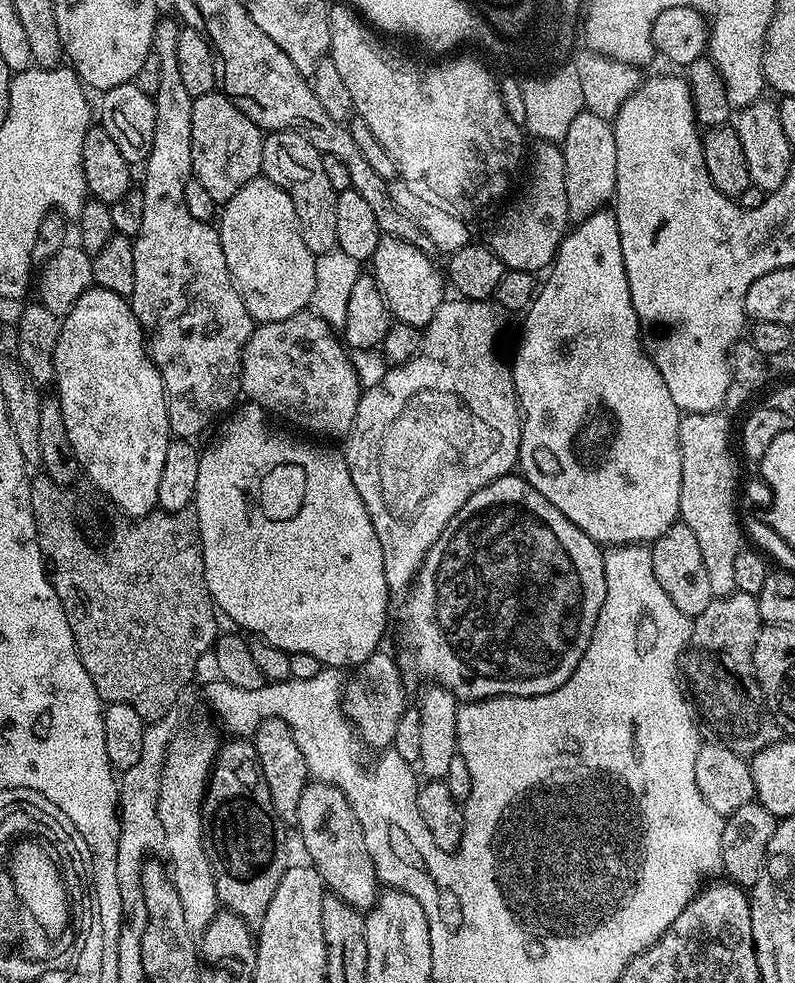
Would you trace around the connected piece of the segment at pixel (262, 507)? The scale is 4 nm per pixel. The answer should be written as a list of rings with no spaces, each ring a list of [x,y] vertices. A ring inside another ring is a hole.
[[[244,402],[241,408],[240,406],[241,404],[227,417],[229,420],[217,430],[212,445],[200,452],[198,462],[194,507],[200,527],[206,586],[212,595],[212,602],[223,615],[225,612],[237,624],[235,625],[237,629],[245,628],[240,630],[245,633],[252,632],[248,634],[270,642],[272,646],[278,646],[278,650],[289,654],[294,652],[314,654],[314,658],[318,658],[321,665],[351,670],[356,665],[366,662],[370,654],[377,652],[381,647],[380,639],[384,636],[384,627],[388,624],[390,593],[382,562],[382,542],[378,542],[378,534],[374,534],[374,522],[370,522],[370,514],[358,494],[358,486],[354,486],[354,478],[350,478],[350,470],[348,463],[344,461],[343,451],[336,449],[335,452],[332,448],[319,448],[318,445],[307,444],[296,436],[275,432],[271,424],[273,421],[261,404]]]

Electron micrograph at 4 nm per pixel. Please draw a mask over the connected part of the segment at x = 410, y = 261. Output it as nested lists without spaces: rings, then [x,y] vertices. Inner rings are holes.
[[[384,236],[378,242],[370,261],[370,272],[382,290],[388,311],[399,323],[423,329],[434,318],[438,306],[444,303],[446,280],[432,259],[429,253],[418,250],[418,246],[393,236]]]

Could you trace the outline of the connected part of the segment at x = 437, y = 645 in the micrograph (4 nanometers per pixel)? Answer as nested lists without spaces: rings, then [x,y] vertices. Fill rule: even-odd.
[[[520,474],[499,476],[494,482],[482,486],[471,496],[450,518],[450,522],[442,530],[442,534],[428,548],[422,566],[416,572],[416,579],[408,589],[404,600],[404,642],[408,648],[408,656],[418,667],[430,672],[464,672],[465,701],[488,700],[492,696],[541,696],[550,694],[550,690],[558,690],[562,682],[574,674],[578,662],[582,662],[582,654],[586,654],[586,646],[590,646],[590,638],[594,634],[594,626],[598,622],[598,614],[602,610],[602,602],[606,602],[606,574],[604,573],[604,552],[601,545],[593,540],[558,506],[550,506],[534,486]]]

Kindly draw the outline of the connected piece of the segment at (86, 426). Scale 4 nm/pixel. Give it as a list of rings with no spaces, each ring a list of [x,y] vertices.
[[[95,286],[86,289],[61,319],[58,342],[54,346],[54,370],[54,392],[62,406],[70,446],[74,446],[83,475],[88,475],[109,496],[107,499],[117,513],[128,518],[148,515],[157,507],[158,482],[162,479],[170,431],[164,383],[148,356],[144,331],[132,312],[131,303],[114,294],[114,290]]]

